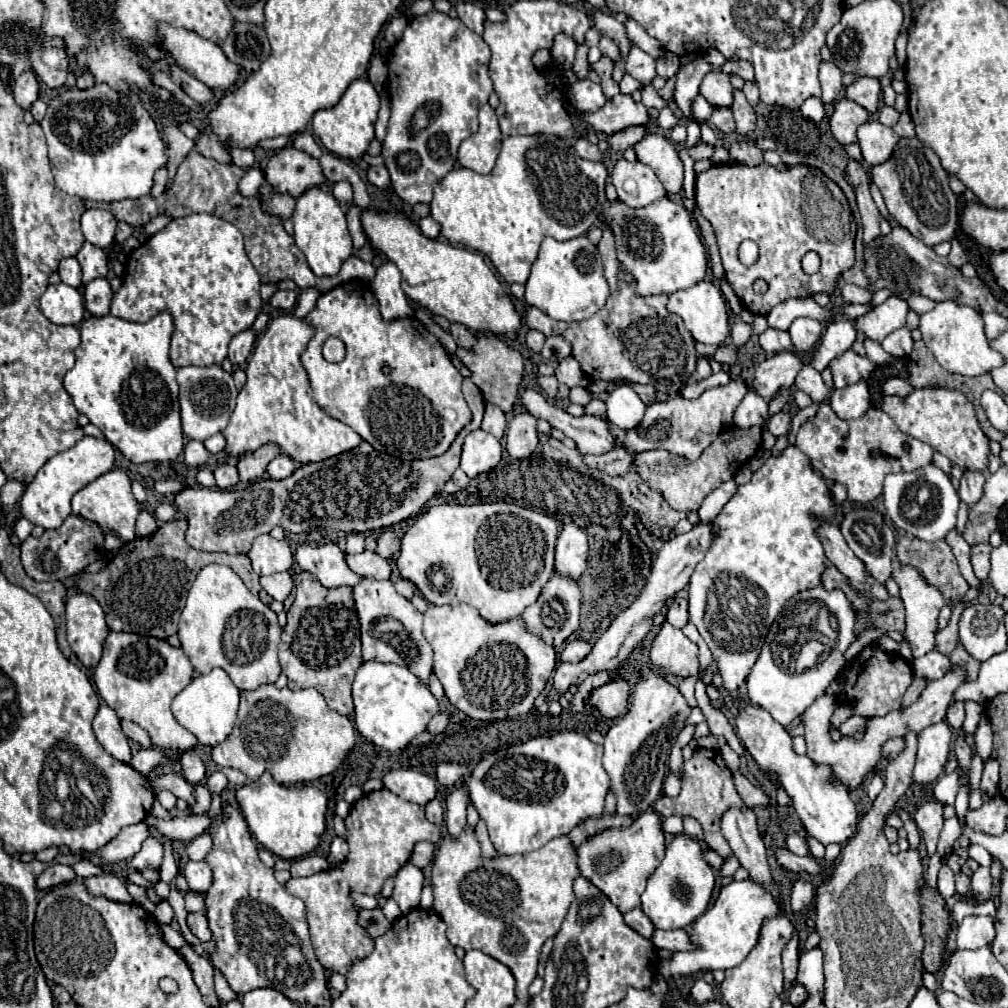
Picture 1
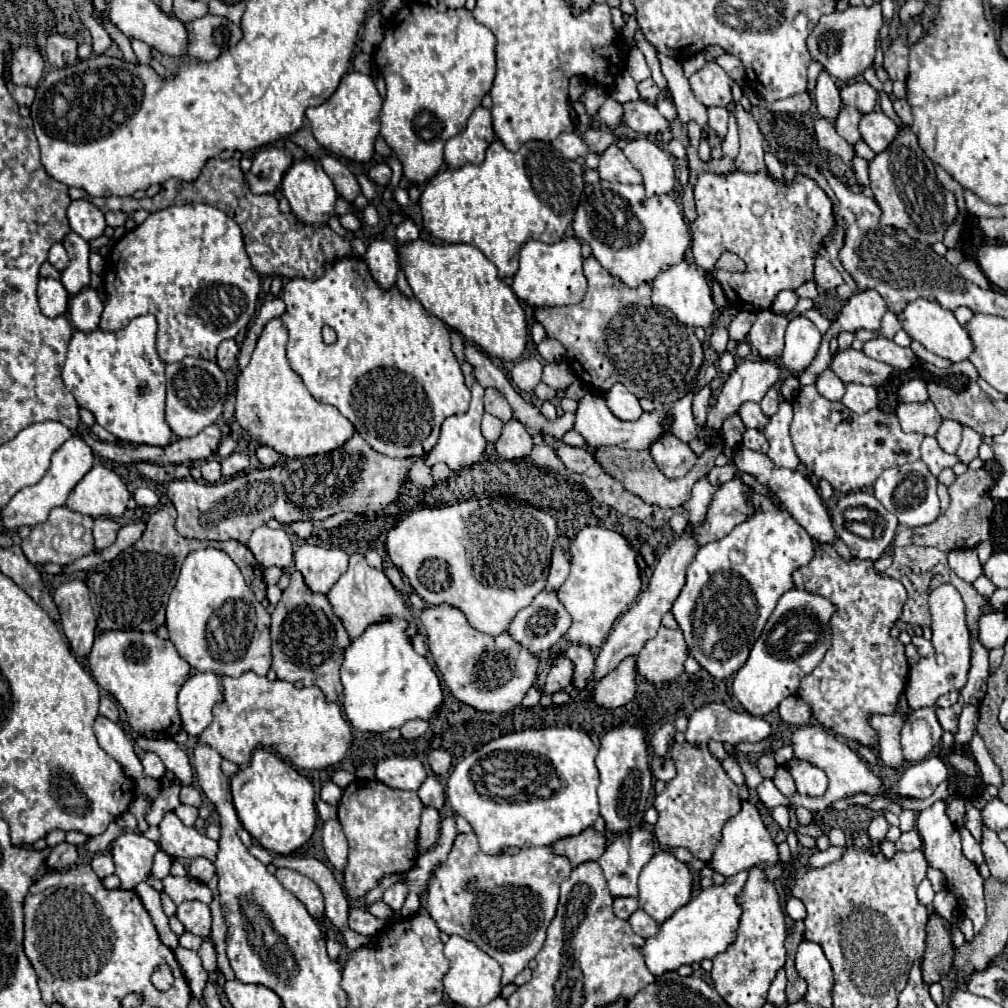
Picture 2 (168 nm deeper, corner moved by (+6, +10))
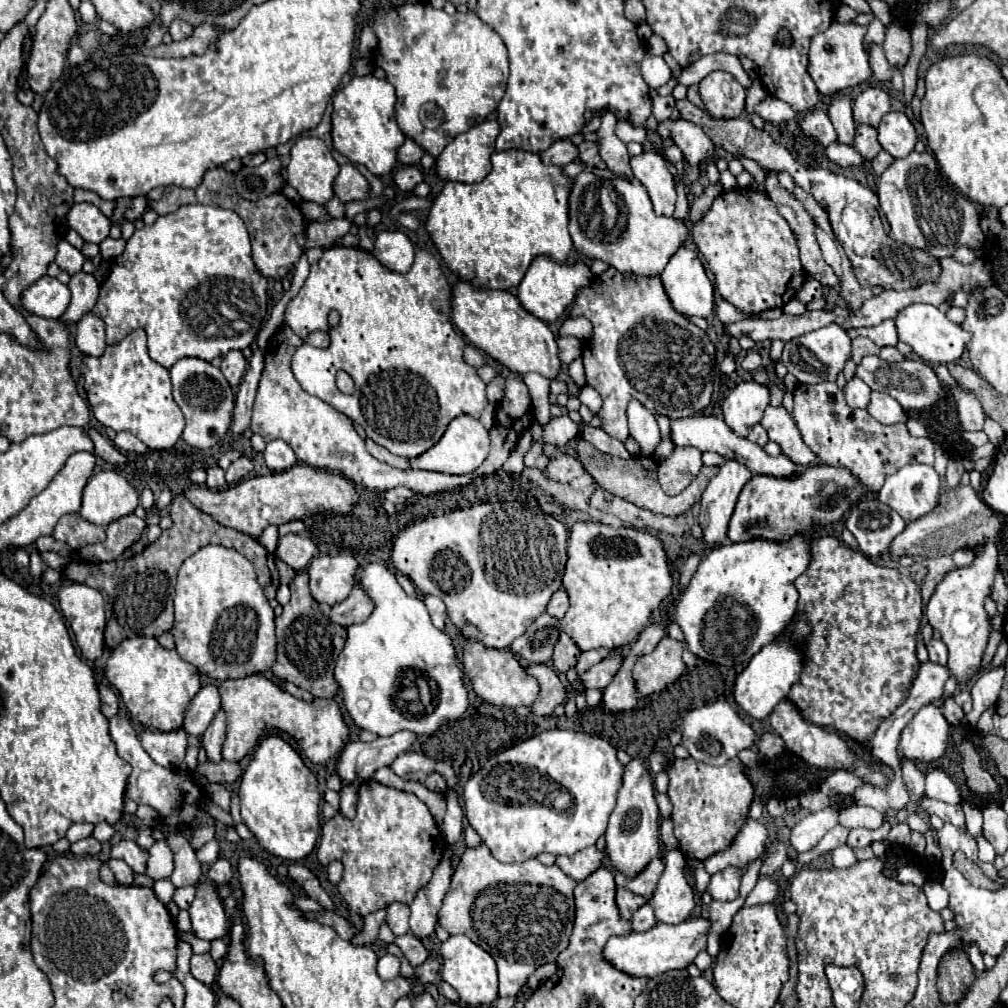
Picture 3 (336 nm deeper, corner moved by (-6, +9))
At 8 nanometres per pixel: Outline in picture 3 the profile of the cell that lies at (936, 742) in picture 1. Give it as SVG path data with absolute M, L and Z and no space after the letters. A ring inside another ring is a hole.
M935 705L921 707L901 731L899 753L915 761L937 761L949 741L949 723Z

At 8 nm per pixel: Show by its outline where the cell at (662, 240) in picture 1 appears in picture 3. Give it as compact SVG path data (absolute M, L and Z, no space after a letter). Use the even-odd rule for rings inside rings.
M585 169L569 195L569 233L583 257L601 259L621 273L657 277L669 257L685 245L689 229L683 219L655 215L647 189L637 181L603 179Z

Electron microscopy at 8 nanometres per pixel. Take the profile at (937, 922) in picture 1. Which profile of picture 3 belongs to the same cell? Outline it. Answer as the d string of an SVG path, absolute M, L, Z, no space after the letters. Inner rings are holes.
M955 947L947 951L939 963L939 977L937 977L937 989L941 995L941 1001L957 1003L963 997L963 991L975 981L975 969L965 953L963 947Z

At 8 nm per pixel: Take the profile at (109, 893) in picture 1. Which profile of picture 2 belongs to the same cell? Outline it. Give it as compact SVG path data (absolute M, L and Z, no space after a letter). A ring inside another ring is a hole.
M97 854L97 856L93 858L91 866L93 866L93 870L95 870L95 874L97 874L99 878L111 876L111 874L115 872L115 866L113 866L113 860L111 860L109 854Z

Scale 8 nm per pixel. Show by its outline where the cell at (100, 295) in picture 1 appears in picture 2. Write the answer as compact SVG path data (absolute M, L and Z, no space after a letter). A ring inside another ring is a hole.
M91 288L81 290L69 302L69 320L75 330L95 330L99 326L99 316L103 312L103 302Z

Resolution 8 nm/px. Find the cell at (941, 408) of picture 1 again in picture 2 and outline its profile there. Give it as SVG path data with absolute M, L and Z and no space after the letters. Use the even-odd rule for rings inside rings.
M931 402L925 404L899 404L897 416L905 432L919 432L923 436L935 436L941 424L941 416Z

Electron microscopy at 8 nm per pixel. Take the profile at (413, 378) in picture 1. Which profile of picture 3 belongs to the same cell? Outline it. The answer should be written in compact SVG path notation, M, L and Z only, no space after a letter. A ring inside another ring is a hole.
M331 247L331 249L325 249L323 257L321 257L317 263L311 265L311 273L309 273L309 277L305 279L305 283L303 283L301 291L297 293L297 297L289 301L287 311L285 311L285 323L287 323L301 339L305 339L311 331L329 331L331 345L329 345L327 349L317 349L317 347L313 347L313 345L305 345L305 343L303 343L303 345L295 351L293 361L291 361L295 379L301 383L301 387L303 387L307 393L311 393L311 395L323 399L325 403L329 403L329 405L335 407L337 411L345 413L353 423L359 423L359 425L365 429L365 433L367 433L369 439L373 439L377 445L385 447L385 449L391 451L393 455L399 455L399 457L405 457L405 459L415 459L415 457L423 455L423 453L429 451L435 443L439 443L439 439L443 437L447 425L449 425L455 417L469 413L471 417L479 419L479 417L481 417L481 411L487 407L485 383L479 379L477 369L471 367L471 365L467 365L467 363L463 361L463 349L465 349L467 343L465 343L463 335L449 323L449 297L451 297L451 287L449 287L449 283L447 283L443 271L441 271L441 265L439 265L439 261L437 261L429 251L425 251L425 249L419 249L419 251L415 253L413 267L411 267L409 273L405 273L405 275L387 271L387 267L383 267L371 253L367 253L367 251L363 251L363 249L355 249L355 247ZM333 309L337 309L339 315L341 315L341 323L339 323L337 327L329 327L329 325L327 325L327 315L329 315ZM339 369L343 369L343 371L347 371L347 373L351 375L351 379L353 379L353 383L355 383L355 393L353 393L353 395L345 395L345 393L341 393L341 391L337 389L337 385L335 385L335 373L337 373Z

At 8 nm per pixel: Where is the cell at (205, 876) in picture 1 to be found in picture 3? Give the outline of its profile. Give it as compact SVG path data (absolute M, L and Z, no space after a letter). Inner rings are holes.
M217 859L211 867L209 867L209 879L215 883L215 885L225 885L225 883L229 883L229 879L231 879L231 865L229 865L229 861L225 861L225 859Z

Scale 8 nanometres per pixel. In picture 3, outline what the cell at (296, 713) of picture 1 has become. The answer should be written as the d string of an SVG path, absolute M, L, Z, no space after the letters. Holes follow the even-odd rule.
M263 675L227 679L219 685L219 691L227 717L227 741L223 745L223 759L227 761L241 761L253 747L257 747L269 729L291 735L299 743L305 757L315 765L327 765L329 761L335 761L349 741L349 727L335 699L297 699Z

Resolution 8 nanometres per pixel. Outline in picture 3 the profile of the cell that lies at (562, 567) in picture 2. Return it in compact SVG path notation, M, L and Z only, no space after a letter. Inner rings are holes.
M561 587L559 591L553 593L553 597L547 605L547 611L549 611L549 615L555 615L557 619L563 619L567 607L569 607L569 595L567 595L567 589Z

